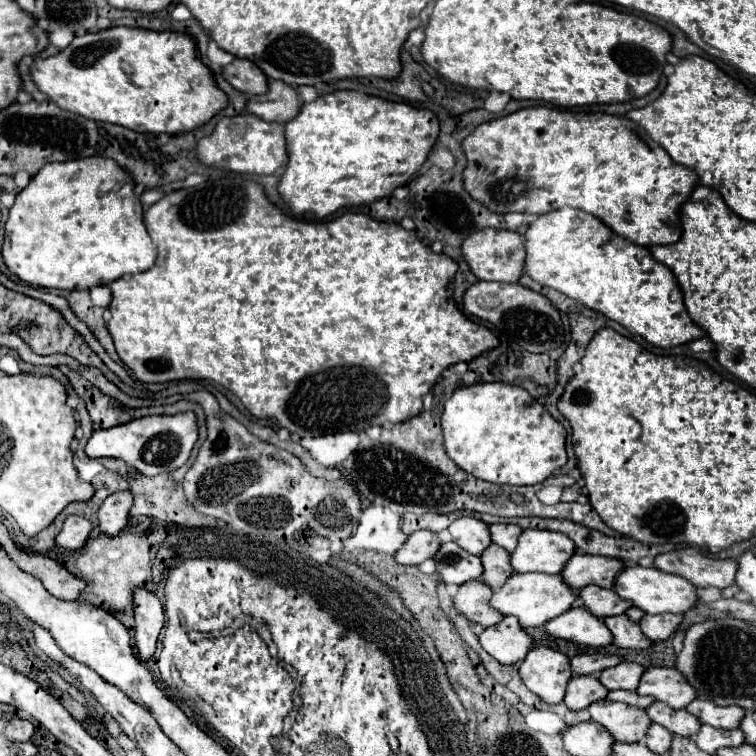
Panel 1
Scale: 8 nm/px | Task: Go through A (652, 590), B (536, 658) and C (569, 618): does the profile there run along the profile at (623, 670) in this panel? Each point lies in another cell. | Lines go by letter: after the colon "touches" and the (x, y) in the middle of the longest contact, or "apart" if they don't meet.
A: apart
B: apart
C: apart

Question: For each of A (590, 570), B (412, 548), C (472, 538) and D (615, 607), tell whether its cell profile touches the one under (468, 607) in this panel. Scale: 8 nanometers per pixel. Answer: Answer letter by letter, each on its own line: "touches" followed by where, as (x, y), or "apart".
A: apart
B: apart
C: apart
D: apart

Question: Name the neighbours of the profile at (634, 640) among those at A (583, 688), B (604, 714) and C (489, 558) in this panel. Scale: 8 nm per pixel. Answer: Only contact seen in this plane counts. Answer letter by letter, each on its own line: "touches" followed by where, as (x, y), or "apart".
A: apart
B: apart
C: apart

